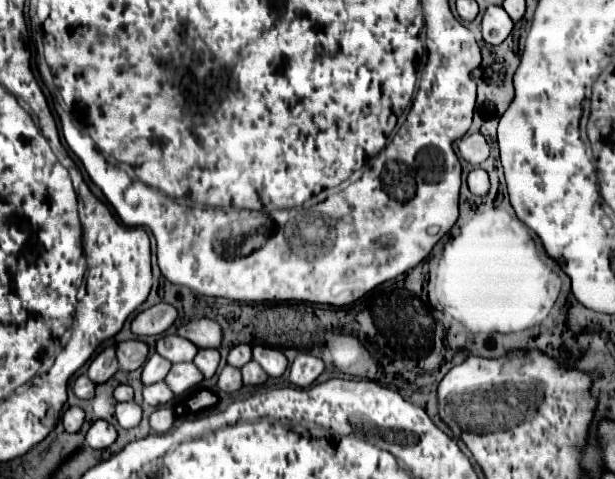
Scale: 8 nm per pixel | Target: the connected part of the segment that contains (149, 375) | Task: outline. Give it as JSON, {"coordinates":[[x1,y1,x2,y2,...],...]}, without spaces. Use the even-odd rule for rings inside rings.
{"coordinates":[[153,354,143,366,143,384,149,386,149,384,155,384,155,382,161,382,169,374,171,366,173,364,169,360,165,360,159,354]]}

